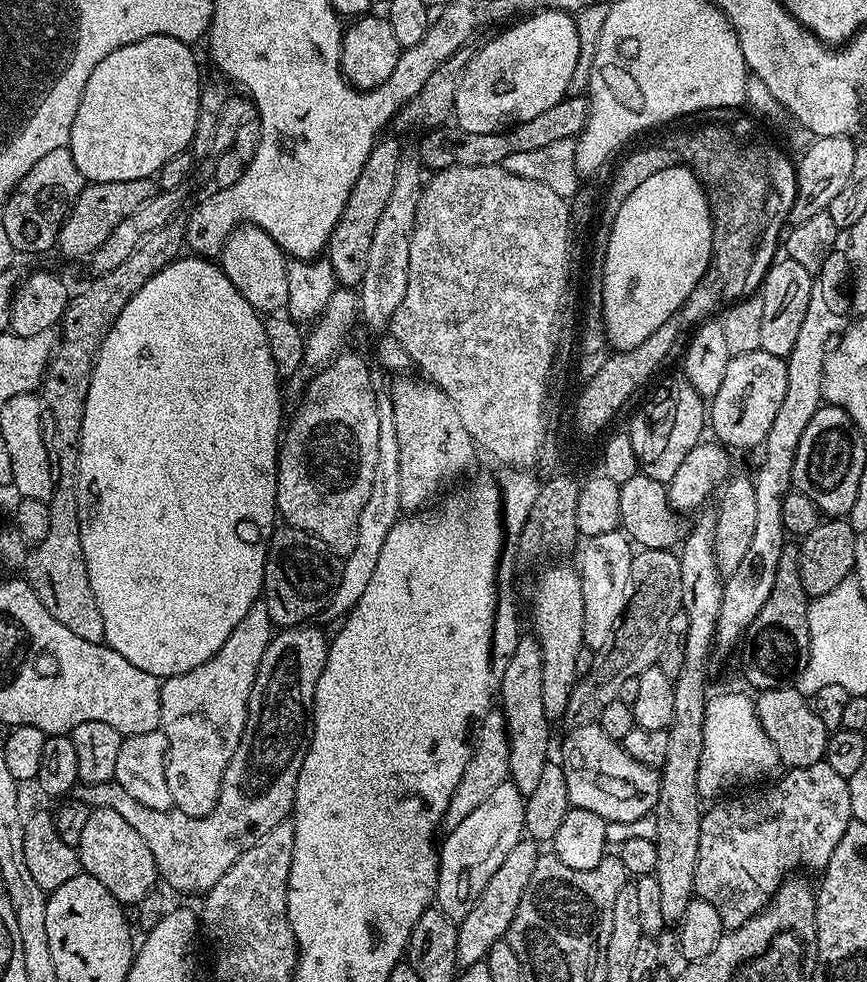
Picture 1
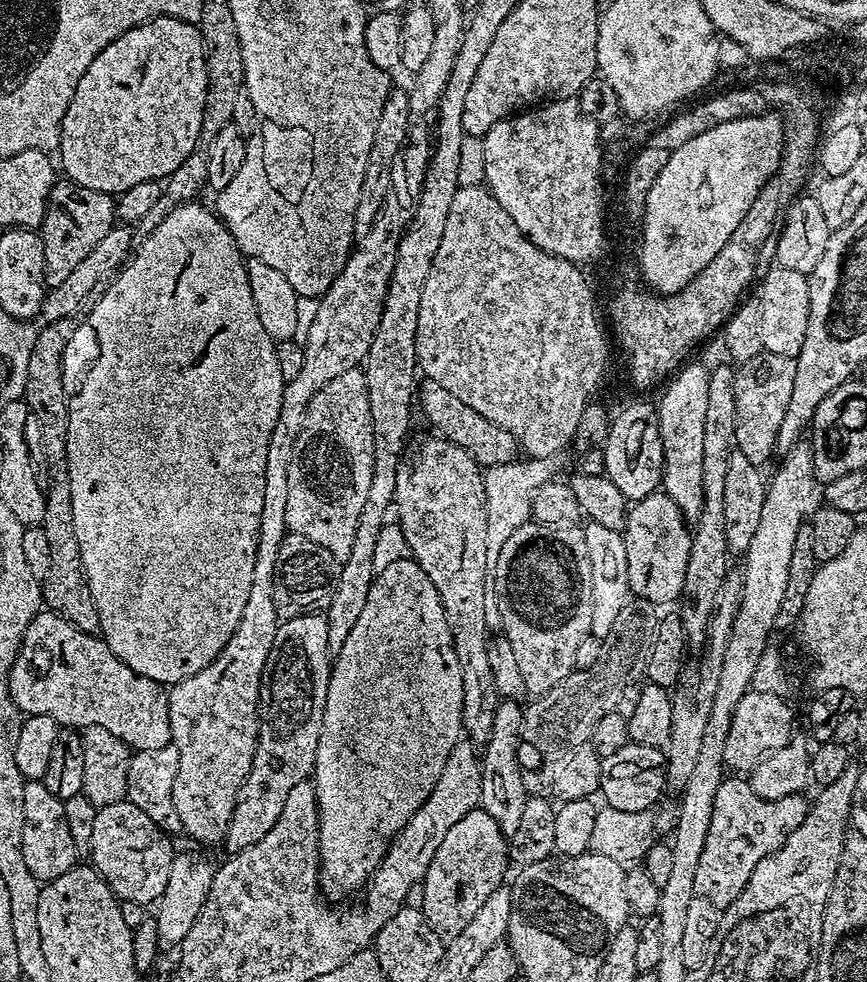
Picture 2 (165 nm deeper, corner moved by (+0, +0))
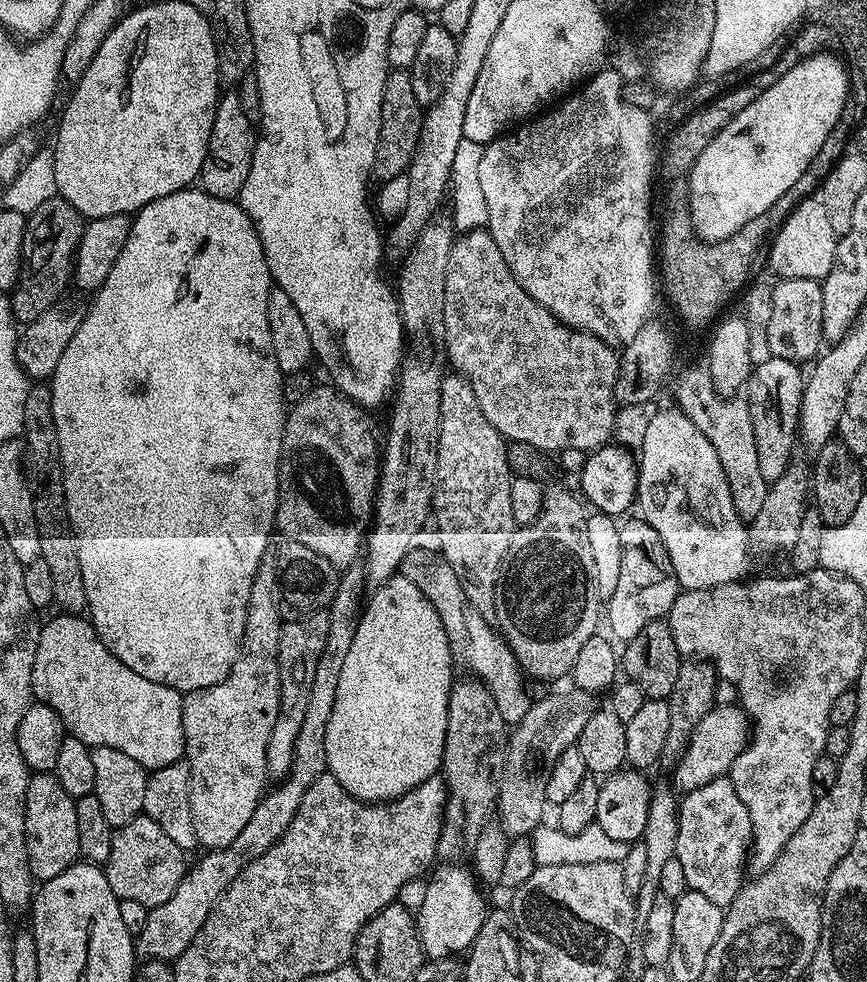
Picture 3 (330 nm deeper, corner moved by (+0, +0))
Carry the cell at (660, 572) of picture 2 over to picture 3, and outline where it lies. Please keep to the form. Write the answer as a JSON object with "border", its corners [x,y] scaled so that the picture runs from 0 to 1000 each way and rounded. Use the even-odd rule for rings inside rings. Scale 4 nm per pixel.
{"border":[[[740,527],[721,529],[715,534],[715,544],[724,557],[717,564],[717,585],[713,585],[713,597],[708,597],[708,605],[699,613],[699,635],[706,638],[705,647],[712,653],[723,654],[750,633],[769,628],[782,606],[782,596],[772,575],[766,569],[766,554],[759,544]],[[724,530],[724,531],[723,531]],[[747,553],[744,558],[729,558],[729,554]],[[762,570],[762,571],[761,571]],[[710,648],[712,649],[710,649]]]}

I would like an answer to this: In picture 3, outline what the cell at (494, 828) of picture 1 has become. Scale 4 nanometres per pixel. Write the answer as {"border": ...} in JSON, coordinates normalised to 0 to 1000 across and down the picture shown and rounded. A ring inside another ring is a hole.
{"border":[[[517,878],[507,882],[512,884],[504,883],[497,889],[498,897],[488,901],[491,915],[487,918],[484,928],[479,930],[484,963],[489,966],[490,975],[499,979],[525,975],[525,969],[539,970],[561,932],[558,916],[554,913],[556,904],[550,893],[539,883],[535,885],[531,882],[529,879]]]}

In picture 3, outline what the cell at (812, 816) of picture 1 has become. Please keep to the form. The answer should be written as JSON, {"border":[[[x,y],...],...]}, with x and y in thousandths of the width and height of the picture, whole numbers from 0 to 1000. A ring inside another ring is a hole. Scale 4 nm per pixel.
{"border":[[[839,789],[824,792],[819,796],[814,796],[814,800],[805,800],[798,807],[788,808],[782,822],[784,828],[782,829],[782,853],[780,854],[780,870],[777,874],[782,878],[787,878],[787,886],[791,890],[791,898],[794,899],[795,905],[805,910],[810,910],[814,914],[819,914],[819,919],[824,919],[824,923],[837,927],[847,919],[847,914],[854,909],[854,905],[857,904],[860,899],[858,884],[860,888],[860,881],[865,876],[865,860],[867,857],[867,838],[865,837],[865,829],[860,825],[860,821],[856,821],[856,813],[851,813],[851,804],[847,804],[844,795]]]}

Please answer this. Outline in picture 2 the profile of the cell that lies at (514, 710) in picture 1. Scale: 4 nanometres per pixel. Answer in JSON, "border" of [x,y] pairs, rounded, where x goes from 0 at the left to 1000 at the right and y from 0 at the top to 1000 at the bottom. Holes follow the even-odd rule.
{"border":[[[578,712],[570,727],[570,739],[565,743],[563,757],[556,762],[556,809],[552,822],[558,824],[570,837],[581,847],[582,852],[588,853],[593,845],[597,845],[597,836],[602,833],[602,825],[607,821],[611,810],[611,803],[604,799],[607,787],[600,781],[600,768],[602,765],[602,739],[604,738],[604,721],[594,712]]]}

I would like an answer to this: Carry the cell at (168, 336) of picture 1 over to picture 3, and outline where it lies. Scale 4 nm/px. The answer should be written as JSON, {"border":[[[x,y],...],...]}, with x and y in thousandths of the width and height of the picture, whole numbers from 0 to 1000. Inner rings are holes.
{"border":[[[213,193],[201,198],[191,198],[156,217],[152,224],[152,236],[145,242],[145,251],[141,255],[141,259],[136,259],[136,267],[129,272],[123,283],[120,284],[120,290],[110,298],[111,307],[103,312],[101,318],[99,314],[96,319],[92,331],[89,332],[89,338],[81,344],[76,356],[72,356],[72,365],[67,368],[62,381],[58,384],[62,434],[69,451],[69,471],[74,475],[74,498],[76,499],[78,530],[83,533],[83,545],[88,548],[90,572],[95,572],[95,594],[99,597],[99,605],[101,606],[99,623],[104,628],[104,634],[111,642],[112,650],[120,655],[122,662],[127,662],[127,666],[131,666],[131,670],[136,670],[136,674],[150,678],[150,682],[155,682],[155,686],[164,686],[164,690],[173,690],[173,695],[182,695],[203,701],[209,707],[227,705],[256,695],[265,686],[270,674],[277,668],[277,659],[281,653],[281,643],[284,642],[288,599],[293,597],[293,589],[298,585],[298,576],[301,570],[310,565],[309,549],[313,548],[314,542],[316,546],[318,515],[323,511],[323,459],[325,458],[328,429],[330,427],[328,388],[321,369],[316,365],[311,328],[309,327],[309,304],[316,290],[302,246],[298,242],[294,230],[291,229],[291,224],[272,204],[247,202],[241,196],[234,193],[221,195]]]}

